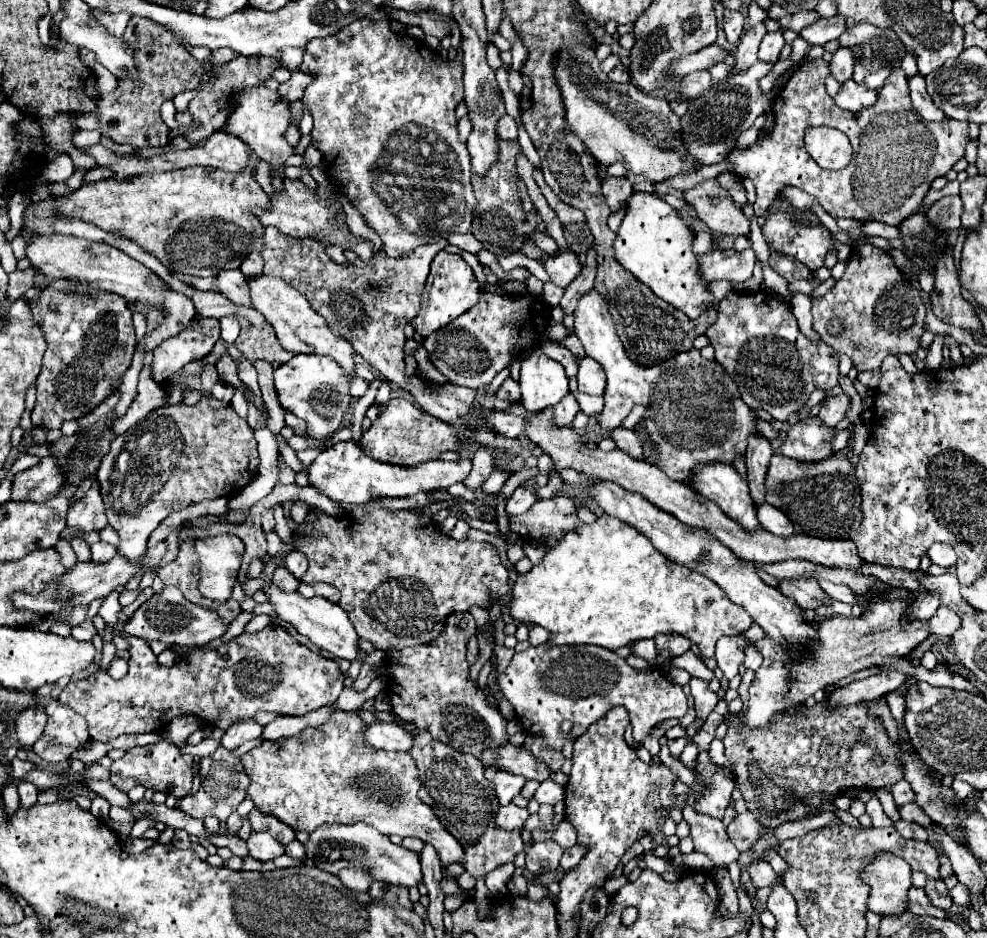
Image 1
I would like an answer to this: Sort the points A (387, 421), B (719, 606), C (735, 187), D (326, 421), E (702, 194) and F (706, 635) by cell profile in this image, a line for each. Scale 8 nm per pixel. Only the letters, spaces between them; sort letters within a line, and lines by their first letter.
A
B F
C
D
E

